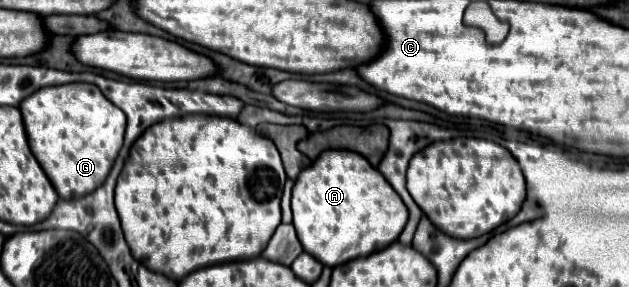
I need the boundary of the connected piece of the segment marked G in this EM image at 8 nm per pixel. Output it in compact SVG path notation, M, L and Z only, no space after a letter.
M62 84L40 88L20 104L20 112L30 150L40 166L46 166L46 176L60 198L80 198L104 184L124 140L126 118L118 106L112 106L112 102L96 90L96 86Z

